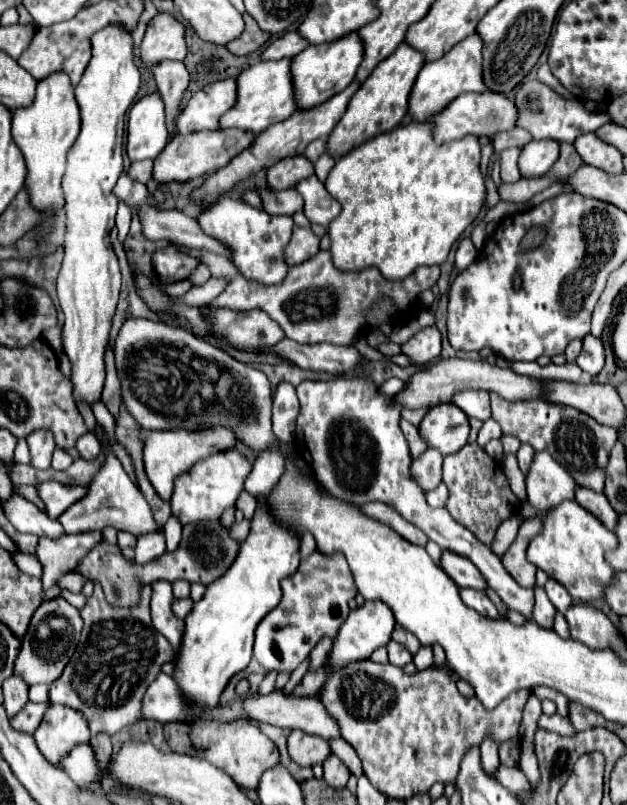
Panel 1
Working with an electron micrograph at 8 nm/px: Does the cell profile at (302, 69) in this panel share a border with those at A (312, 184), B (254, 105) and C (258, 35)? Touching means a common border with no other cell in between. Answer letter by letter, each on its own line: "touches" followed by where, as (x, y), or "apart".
A: apart
B: touches (293, 83)
C: apart

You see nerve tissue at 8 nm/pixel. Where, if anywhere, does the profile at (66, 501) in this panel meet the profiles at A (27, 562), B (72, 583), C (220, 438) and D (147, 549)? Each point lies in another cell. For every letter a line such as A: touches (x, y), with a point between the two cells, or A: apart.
A: apart
B: apart
C: apart
D: apart

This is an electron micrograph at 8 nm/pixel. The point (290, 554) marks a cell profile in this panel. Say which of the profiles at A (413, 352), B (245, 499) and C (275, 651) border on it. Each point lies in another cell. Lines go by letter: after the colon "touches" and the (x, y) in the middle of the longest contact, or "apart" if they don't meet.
A: apart
B: touches (254, 511)
C: touches (273, 608)

